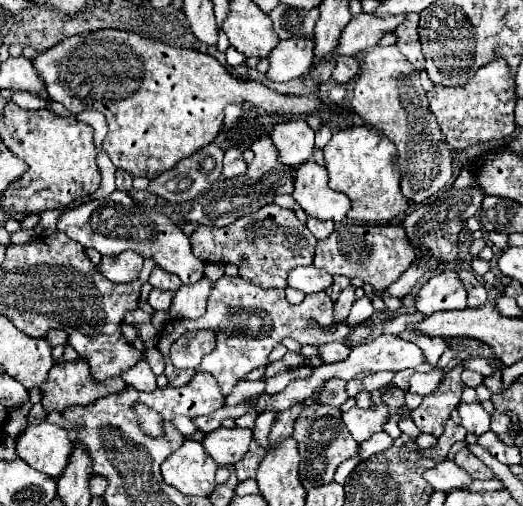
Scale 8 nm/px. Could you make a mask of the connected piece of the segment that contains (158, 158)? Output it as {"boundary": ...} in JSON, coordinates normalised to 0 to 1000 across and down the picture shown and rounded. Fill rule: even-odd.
{"boundary":[[[182,59],[166,67],[143,67],[117,79],[90,103],[63,119],[63,130],[82,150],[94,194],[117,202],[136,221],[189,217],[205,233],[205,269],[197,277],[197,300],[212,312],[220,332],[243,336],[254,352],[293,352],[304,340],[331,332],[346,312],[365,308],[388,289],[403,285],[426,245],[426,213],[438,202],[468,206],[480,202],[495,221],[553,221],[553,225],[595,225],[618,213],[610,190],[541,190],[514,178],[499,162],[461,158],[438,146],[407,111],[377,99],[331,95],[289,75],[273,75],[254,63],[231,59]]]}

